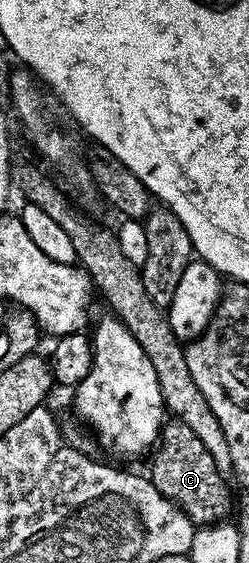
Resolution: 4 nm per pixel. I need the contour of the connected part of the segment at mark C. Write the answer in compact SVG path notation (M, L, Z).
M179 419L166 420L161 426L157 454L153 457L153 466L147 470L153 486L168 501L179 506L189 516L194 526L204 527L224 522L233 509L233 497L229 494L226 474L211 457L211 451L203 447L199 435Z

